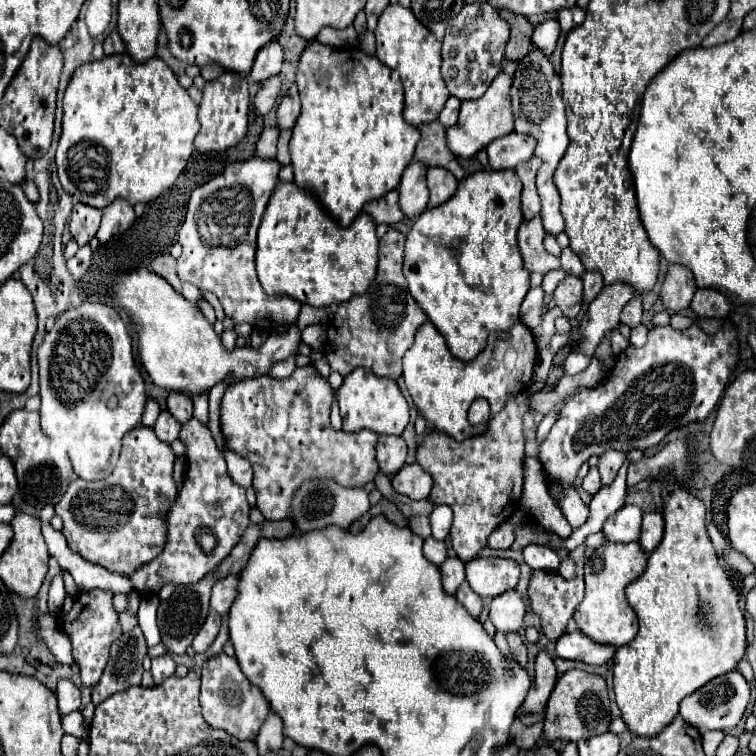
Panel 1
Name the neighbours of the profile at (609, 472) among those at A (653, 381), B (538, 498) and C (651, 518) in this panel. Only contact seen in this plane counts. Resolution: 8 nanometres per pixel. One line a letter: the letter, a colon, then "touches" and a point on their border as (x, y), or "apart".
A: touches (615, 450)
B: apart
C: apart

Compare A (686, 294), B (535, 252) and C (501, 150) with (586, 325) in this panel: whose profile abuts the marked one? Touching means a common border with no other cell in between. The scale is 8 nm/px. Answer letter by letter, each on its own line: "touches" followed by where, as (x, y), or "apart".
A: apart
B: apart
C: apart

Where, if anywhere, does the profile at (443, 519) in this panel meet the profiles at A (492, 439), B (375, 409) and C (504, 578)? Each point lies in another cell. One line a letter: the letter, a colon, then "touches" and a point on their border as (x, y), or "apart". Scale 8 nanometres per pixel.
A: touches (452, 515)
B: apart
C: apart

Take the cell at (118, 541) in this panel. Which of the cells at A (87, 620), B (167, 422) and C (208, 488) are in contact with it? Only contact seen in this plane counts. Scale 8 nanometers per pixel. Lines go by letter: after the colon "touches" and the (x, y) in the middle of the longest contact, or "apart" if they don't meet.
A: apart
B: touches (159, 438)
C: touches (166, 537)

